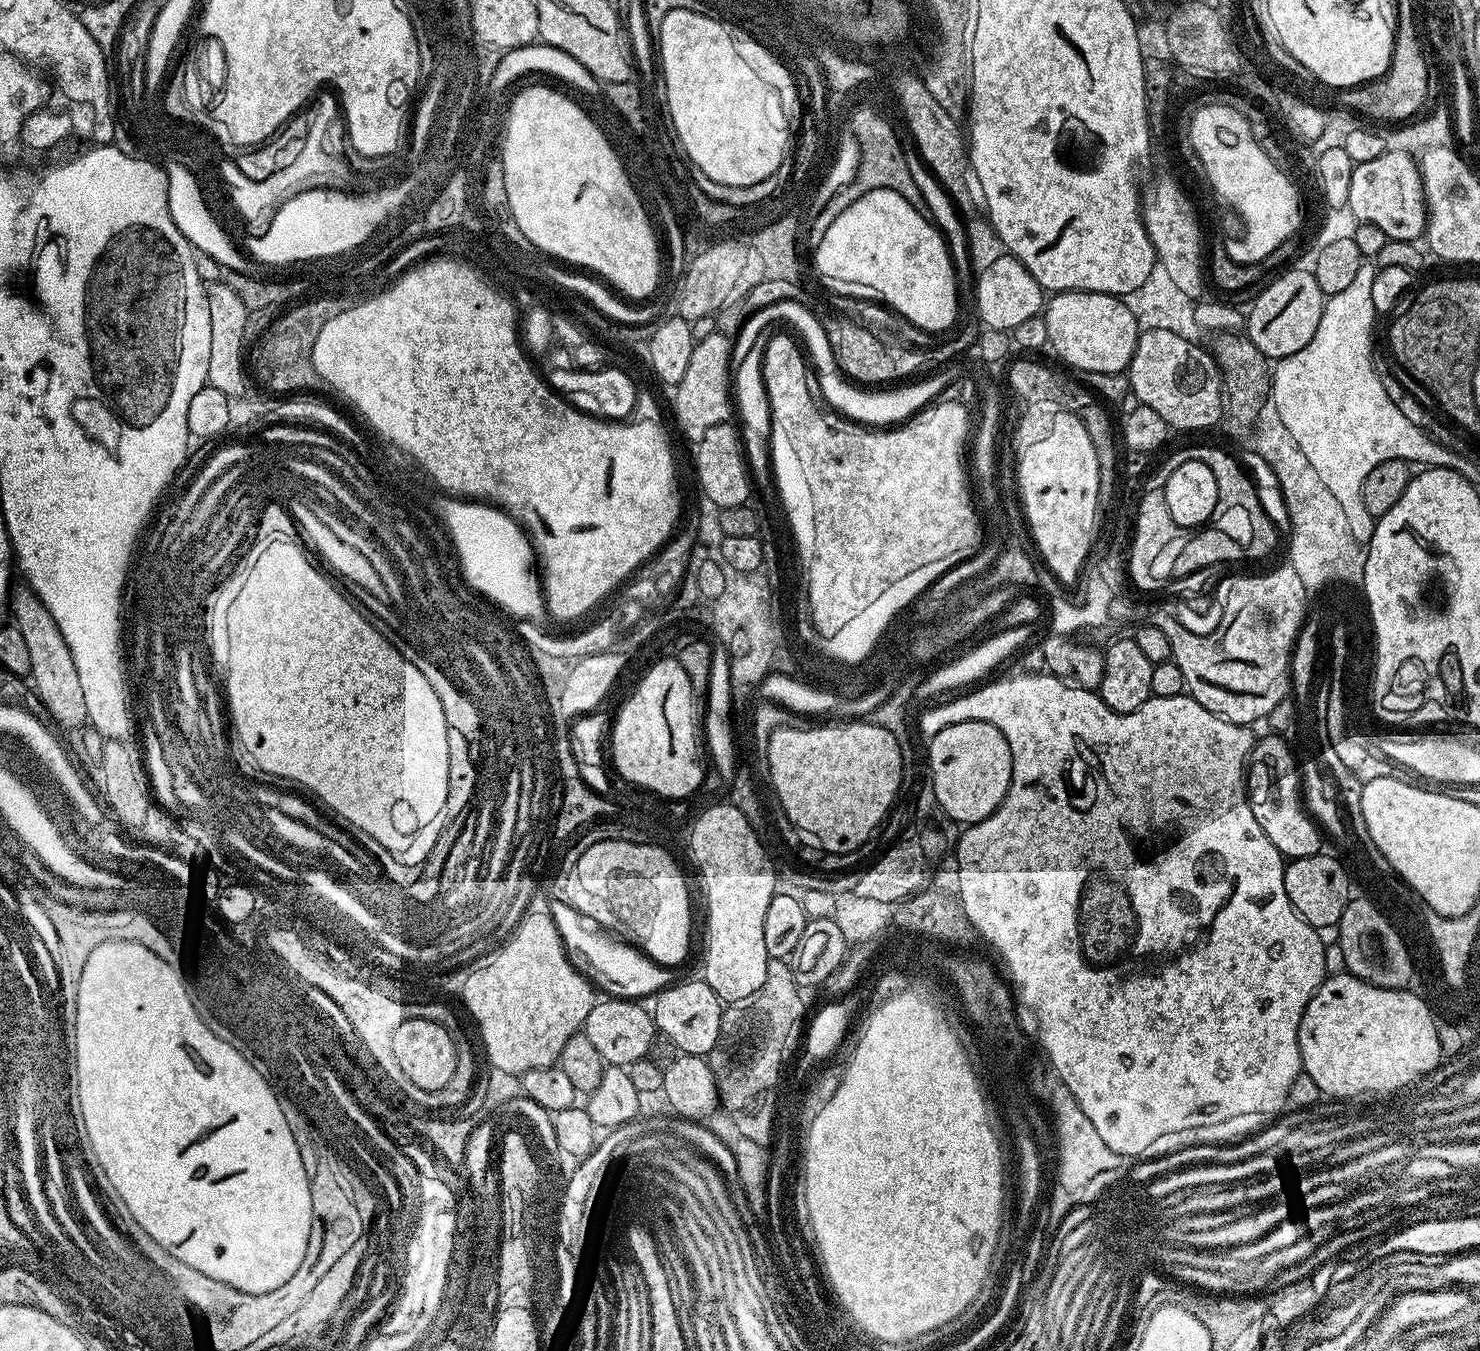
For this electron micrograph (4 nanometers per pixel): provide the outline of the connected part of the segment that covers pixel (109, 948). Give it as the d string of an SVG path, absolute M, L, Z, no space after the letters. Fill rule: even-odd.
M107 941L86 956L86 966L79 969L78 976L80 979L75 981L78 988L76 1073L82 1122L86 1122L86 1134L90 1138L94 1158L98 1158L114 1190L118 1190L118 1198L126 1202L126 1210L130 1210L130 1214L134 1214L134 1222L146 1230L149 1241L161 1253L169 1252L173 1261L186 1262L186 1266L194 1266L194 1270L202 1270L202 1274L218 1278L218 1282L226 1282L226 1286L234 1286L246 1294L266 1294L270 1290L278 1290L282 1282L290 1282L290 1278L294 1278L294 1270L298 1270L298 1266L302 1266L302 1258L306 1258L312 1207L310 1179L302 1166L302 1156L298 1154L297 1143L290 1134L286 1114L282 1114L282 1106L278 1106L274 1090L270 1090L266 1078L262 1078L262 1074L258 1074L258 1070L254 1070L254 1066L250 1066L250 1062L246 1062L234 1046L222 1042L222 1038L218 1038L218 1034L202 1022L181 978L146 946L134 941Z

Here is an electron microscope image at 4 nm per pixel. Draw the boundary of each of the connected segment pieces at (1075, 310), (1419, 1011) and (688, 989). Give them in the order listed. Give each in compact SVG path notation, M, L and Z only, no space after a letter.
M1058 292L1055 293L1045 303L1042 309L1042 315L1044 317L1044 321L1046 322L1046 330L1048 331L1048 344L1050 348L1053 348L1054 351L1057 352L1058 355L1061 356L1062 359L1065 360L1066 363L1069 364L1072 368L1080 368L1079 371L1081 373L1086 372L1124 372L1127 369L1129 362L1132 360L1132 355L1134 354L1134 350L1136 349L1136 343L1138 342L1138 338L1141 334L1141 329L1136 324L1136 319L1134 318L1134 314L1130 314L1130 310L1128 309L1127 303L1119 296L1110 296L1106 292Z
M1351 974L1344 976L1329 975L1320 989L1313 994L1306 1010L1302 1014L1302 1022L1298 1026L1298 1046L1300 1047L1300 1062L1302 1071L1310 1074L1314 1082L1318 1082L1321 1093L1328 1096L1364 1096L1367 1092L1384 1092L1390 1094L1396 1088L1397 1084L1403 1084L1404 1081L1410 1080L1412 1076L1423 1072L1425 1068L1441 1067L1440 1060L1440 1036L1436 1033L1436 1020L1432 1017L1432 1012L1428 1009L1428 1004L1420 996L1415 996L1412 990L1403 988L1379 988L1365 980L1359 980Z
M702 978L673 982L655 997L654 1019L658 1032L670 1038L681 1054L707 1057L718 1042L724 1008L718 994Z

